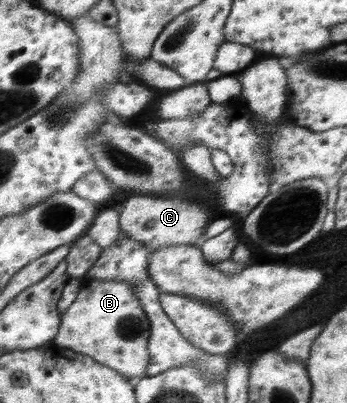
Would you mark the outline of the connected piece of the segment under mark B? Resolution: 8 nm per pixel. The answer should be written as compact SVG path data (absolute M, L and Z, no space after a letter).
M84 276L75 300L63 314L63 322L53 345L93 357L93 360L109 365L131 380L145 374L151 329L132 285L117 279Z

